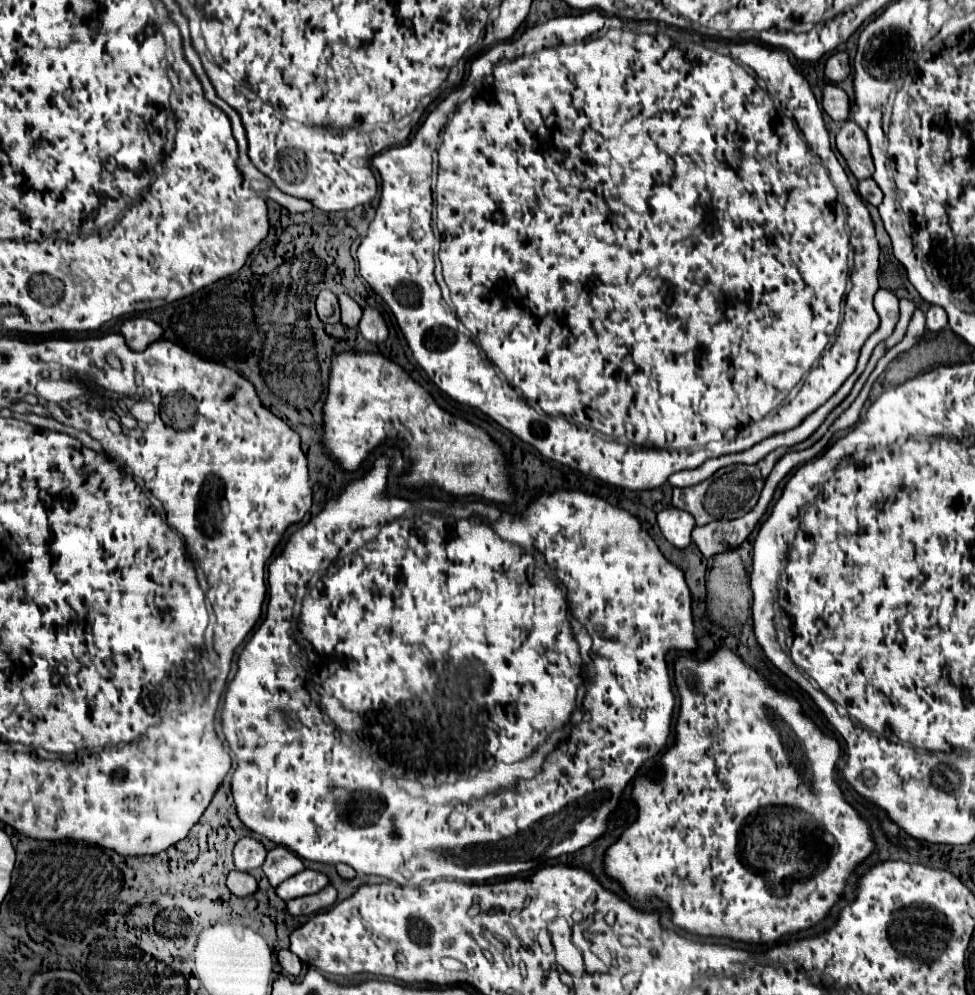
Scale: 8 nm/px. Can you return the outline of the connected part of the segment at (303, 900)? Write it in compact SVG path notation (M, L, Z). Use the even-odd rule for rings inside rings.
M329 884L327 888L323 888L323 892L317 892L311 896L301 896L301 898L287 902L287 910L293 916L301 916L301 914L309 916L309 914L315 914L319 910L331 908L335 904L335 898L337 898L337 890Z

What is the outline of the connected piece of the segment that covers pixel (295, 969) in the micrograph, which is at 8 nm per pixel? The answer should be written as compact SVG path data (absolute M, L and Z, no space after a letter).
M279 950L279 964L281 964L281 968L289 974L289 976L293 976L293 978L299 978L301 976L301 970L303 970L303 964L301 964L301 960L297 958L297 956L293 956L293 952L289 952L289 950Z

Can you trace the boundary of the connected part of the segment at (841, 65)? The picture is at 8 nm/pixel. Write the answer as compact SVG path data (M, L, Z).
M835 52L833 56L829 56L829 60L825 62L825 76L831 82L843 82L849 76L849 56L845 52Z

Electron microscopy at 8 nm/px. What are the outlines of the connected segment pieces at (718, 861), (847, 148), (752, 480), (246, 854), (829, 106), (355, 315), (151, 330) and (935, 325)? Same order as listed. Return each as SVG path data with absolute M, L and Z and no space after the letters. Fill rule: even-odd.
M727 646L719 648L707 662L699 662L693 656L681 656L675 662L675 684L681 696L681 710L675 724L675 746L667 748L667 752L661 756L665 772L661 782L651 782L645 778L639 778L635 782L631 798L633 802L637 802L639 814L637 820L631 822L629 828L623 830L619 840L607 850L607 876L617 880L629 896L641 902L647 902L651 898L659 898L661 902L665 902L673 914L673 924L691 934L729 938L747 944L769 944L783 938L785 934L795 934L811 928L827 916L831 906L845 892L847 876L875 848L867 822L845 802L839 786L835 784L833 772L835 762L839 758L839 744L833 738L825 736L821 730L817 730L817 726L801 714L801 704L795 698L777 692L773 686L769 686L761 674L747 666Z
M847 120L837 134L837 150L845 158L849 170L857 180L865 180L873 176L871 152L865 138L865 132L853 122Z
M777 448L771 454L767 454L761 462L757 462L753 466L747 466L747 464L727 466L727 468L717 470L711 478L707 478L705 482L697 484L697 486L673 488L673 506L679 508L679 510L689 512L695 518L697 526L705 526L705 524L709 524L713 520L735 520L735 518L741 518L757 504L759 494L761 494L763 484L765 484L765 478L769 476L773 464L783 454L787 454L789 450L795 450L795 448Z
M241 838L235 844L233 850L233 858L235 858L235 868L241 872L249 872L253 868L259 868L265 860L267 850L263 848L263 844L255 838Z
M827 84L823 88L823 110L835 122L845 122L849 118L849 98L847 98L847 94L839 86Z
M339 294L339 304L341 304L341 322L349 328L355 328L361 320L361 314L363 310L359 308L359 304L347 296L347 294Z
M131 318L131 320L123 322L119 332L125 338L127 346L133 348L135 352L147 348L151 342L159 340L163 334L161 328L153 320L147 320L147 318Z
M931 306L927 312L927 328L933 332L939 332L947 326L947 314L941 306Z

